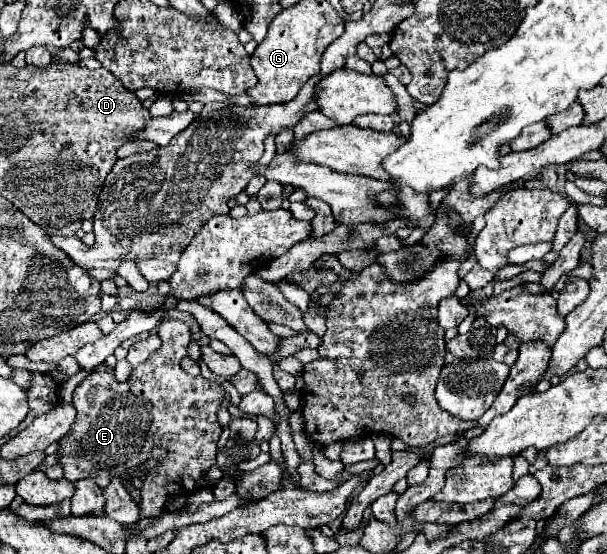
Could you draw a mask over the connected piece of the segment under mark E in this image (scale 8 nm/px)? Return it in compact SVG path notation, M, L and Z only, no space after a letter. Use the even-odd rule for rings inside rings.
M165 320L157 328L157 334L163 342L161 348L125 382L117 382L114 372L103 363L75 388L75 426L59 446L59 464L65 470L63 476L71 482L93 478L101 488L107 486L113 476L121 480L129 476L131 468L141 466L143 460L151 456L153 446L167 448L169 454L143 482L139 504L143 518L159 516L165 500L173 494L189 494L215 484L205 478L205 472L215 464L217 440L221 436L217 410L225 398L225 390L217 382L209 382L201 374L191 376L179 366L193 342L183 320ZM139 402L143 402L143 406L179 406L179 410L139 410Z

